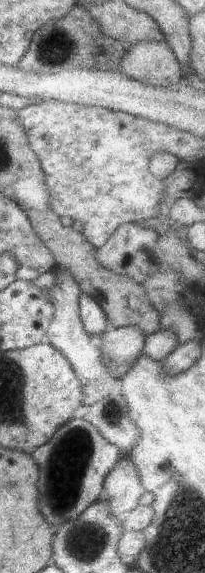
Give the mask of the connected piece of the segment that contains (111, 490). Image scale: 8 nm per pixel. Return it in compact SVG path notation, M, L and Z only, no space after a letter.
M121 457L106 474L103 492L98 500L107 501L111 514L121 519L139 505L144 492L137 467L128 458Z

